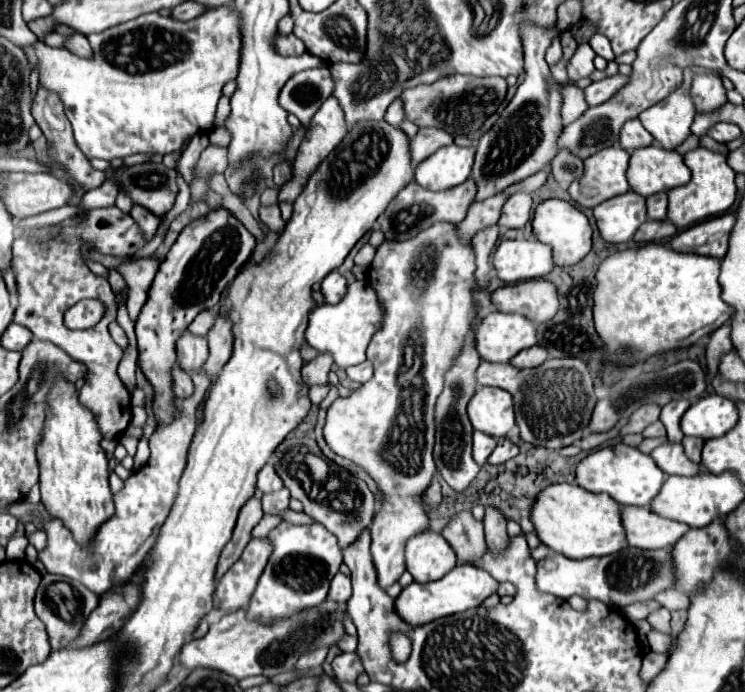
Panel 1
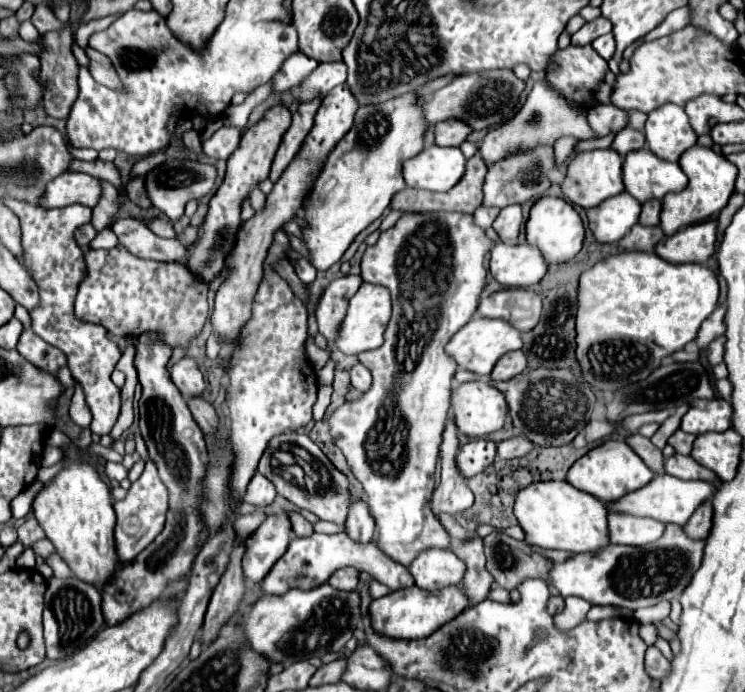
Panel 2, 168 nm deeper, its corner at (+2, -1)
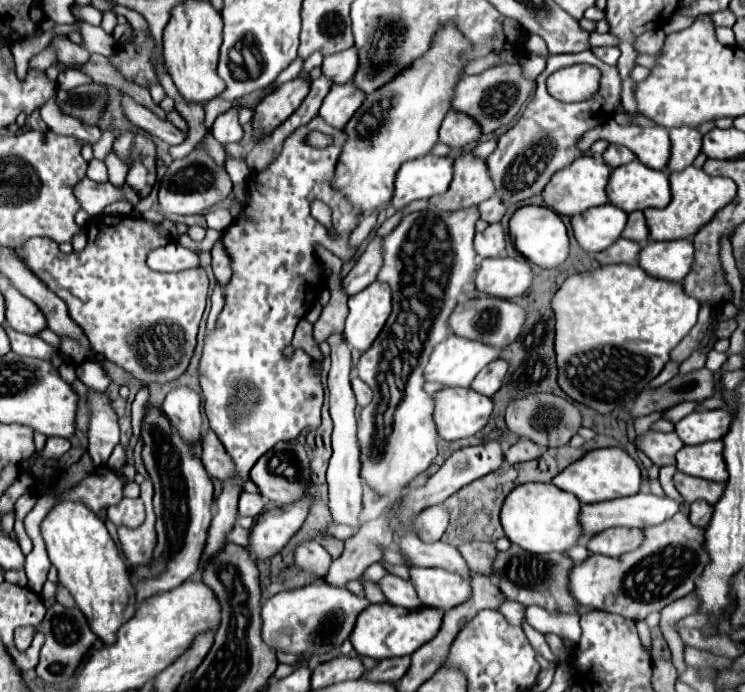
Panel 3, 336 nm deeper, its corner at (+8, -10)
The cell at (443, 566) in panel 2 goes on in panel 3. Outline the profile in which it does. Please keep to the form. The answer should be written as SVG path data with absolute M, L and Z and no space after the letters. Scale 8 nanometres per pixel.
M416 568L410 570L410 580L424 606L450 610L468 598L470 582L460 574L442 568Z

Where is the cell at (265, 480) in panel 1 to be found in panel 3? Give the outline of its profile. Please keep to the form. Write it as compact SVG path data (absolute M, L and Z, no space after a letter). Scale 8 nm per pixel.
M242 492L238 502L238 516L256 518L264 510L264 498L258 492Z

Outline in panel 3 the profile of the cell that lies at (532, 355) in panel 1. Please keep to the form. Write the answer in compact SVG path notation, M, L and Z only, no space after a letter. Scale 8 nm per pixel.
M506 360L490 362L484 370L480 370L480 374L476 376L476 380L472 382L472 388L476 392L480 392L480 394L494 396L500 390L506 372L508 372L508 362Z

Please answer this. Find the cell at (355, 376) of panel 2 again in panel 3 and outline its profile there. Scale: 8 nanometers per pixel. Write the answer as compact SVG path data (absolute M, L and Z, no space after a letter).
M358 376L352 378L352 390L356 394L356 400L358 400L358 406L366 406L370 400L372 400L372 390L368 388L368 384L364 384Z

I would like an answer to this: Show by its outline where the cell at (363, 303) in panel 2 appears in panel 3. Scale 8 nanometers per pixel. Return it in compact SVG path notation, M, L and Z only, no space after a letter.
M372 282L368 288L348 298L348 308L350 314L344 326L346 342L352 348L364 352L376 340L392 310L388 284Z

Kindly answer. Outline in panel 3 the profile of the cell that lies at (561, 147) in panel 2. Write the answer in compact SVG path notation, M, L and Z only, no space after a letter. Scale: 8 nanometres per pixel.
M614 118L608 122L588 130L580 142L576 144L580 152L586 152L596 140L606 140L610 144L624 144L630 148L640 162L644 162L648 168L654 170L666 170L670 160L670 132L664 126L650 126L650 128L638 128L638 126L620 126Z

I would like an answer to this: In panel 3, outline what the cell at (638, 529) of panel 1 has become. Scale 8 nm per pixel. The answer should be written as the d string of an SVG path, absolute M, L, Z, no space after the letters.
M608 528L594 534L588 540L588 550L604 556L622 556L630 550L640 548L644 542L644 532L640 528Z

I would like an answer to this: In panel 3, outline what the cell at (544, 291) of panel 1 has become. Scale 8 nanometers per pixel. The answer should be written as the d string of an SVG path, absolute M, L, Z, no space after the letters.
M482 296L482 298L460 302L456 306L450 318L450 330L456 336L464 336L468 340L478 340L478 342L484 342L496 348L504 348L518 338L524 322L526 322L526 312L518 304L510 300L502 300L502 298Z

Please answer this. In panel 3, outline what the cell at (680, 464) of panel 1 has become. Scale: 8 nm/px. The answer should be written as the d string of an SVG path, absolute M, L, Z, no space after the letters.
M682 472L674 474L674 486L686 504L692 504L696 500L706 500L708 504L716 504L718 496L724 492L724 484L700 480L696 476L688 476Z

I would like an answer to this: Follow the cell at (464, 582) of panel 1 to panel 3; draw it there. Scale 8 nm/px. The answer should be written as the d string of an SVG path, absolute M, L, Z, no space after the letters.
M390 602L382 604L370 604L362 614L358 616L358 622L352 630L352 646L358 654L370 656L376 660L382 658L392 658L392 656L410 656L414 650L424 646L428 640L436 636L436 632L442 626L444 610L438 608L418 608L418 610L408 610L402 606L394 606Z

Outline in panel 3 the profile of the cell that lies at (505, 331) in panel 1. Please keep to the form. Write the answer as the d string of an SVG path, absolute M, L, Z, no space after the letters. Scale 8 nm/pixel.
M450 334L434 348L424 378L444 386L470 386L478 372L498 358L498 348Z

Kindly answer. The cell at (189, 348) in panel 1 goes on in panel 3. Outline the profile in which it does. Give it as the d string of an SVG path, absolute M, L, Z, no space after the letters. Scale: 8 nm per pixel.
M176 386L168 392L162 410L170 418L172 426L180 436L192 444L200 442L202 434L202 414L200 414L200 394L188 386Z

